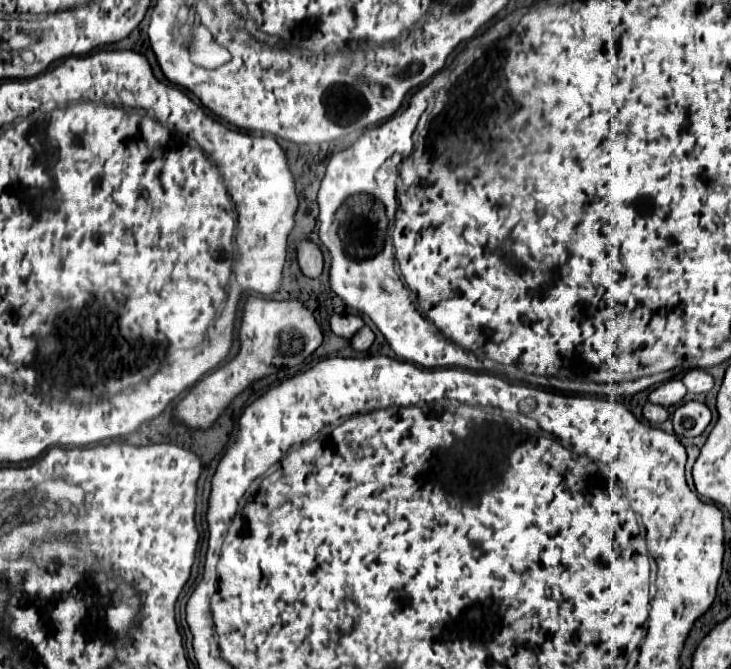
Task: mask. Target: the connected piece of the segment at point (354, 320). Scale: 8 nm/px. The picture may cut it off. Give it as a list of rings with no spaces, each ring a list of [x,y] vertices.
[[[335,314],[331,318],[331,332],[341,338],[353,338],[363,328],[363,320],[357,314]]]

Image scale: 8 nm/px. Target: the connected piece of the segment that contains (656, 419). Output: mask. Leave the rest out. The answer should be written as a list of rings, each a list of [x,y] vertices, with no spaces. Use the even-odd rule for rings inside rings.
[[[647,402],[645,408],[643,408],[643,416],[645,416],[647,422],[651,422],[651,424],[657,426],[657,424],[663,424],[669,418],[669,412],[663,406],[657,406],[657,404]]]

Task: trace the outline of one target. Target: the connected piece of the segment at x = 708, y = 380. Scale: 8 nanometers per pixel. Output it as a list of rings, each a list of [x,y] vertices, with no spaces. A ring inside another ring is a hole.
[[[693,368],[683,376],[683,384],[687,386],[689,392],[703,394],[703,392],[709,392],[713,388],[713,378],[709,372],[705,372],[701,368]]]

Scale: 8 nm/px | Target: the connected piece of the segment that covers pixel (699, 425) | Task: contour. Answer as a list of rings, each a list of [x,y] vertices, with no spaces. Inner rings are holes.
[[[685,402],[673,414],[673,428],[677,436],[699,436],[711,422],[711,412],[703,402]]]

